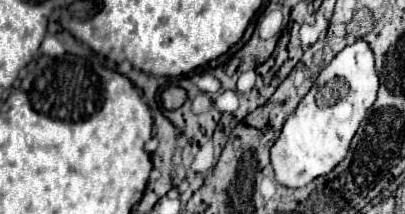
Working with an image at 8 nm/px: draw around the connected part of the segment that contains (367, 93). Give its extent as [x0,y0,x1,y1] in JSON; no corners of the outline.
[271,40,379,188]

